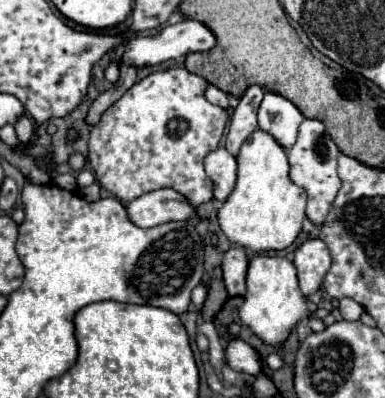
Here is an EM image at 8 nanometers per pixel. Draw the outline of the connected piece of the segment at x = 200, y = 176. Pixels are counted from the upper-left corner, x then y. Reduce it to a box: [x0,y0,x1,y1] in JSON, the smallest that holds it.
[89,68,227,208]

